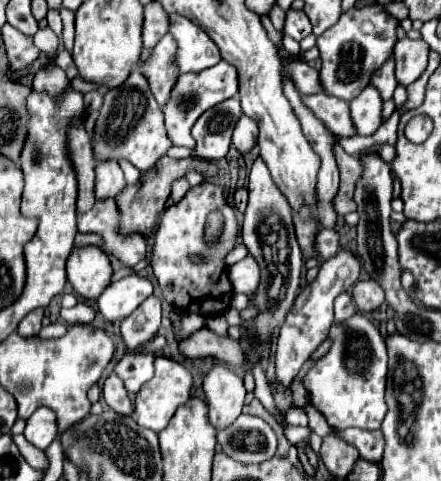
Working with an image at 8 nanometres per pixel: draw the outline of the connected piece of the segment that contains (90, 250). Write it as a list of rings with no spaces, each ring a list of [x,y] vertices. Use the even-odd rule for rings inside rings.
[[[98,246],[74,248],[66,262],[68,282],[76,296],[84,300],[98,300],[112,278],[112,266],[108,256]]]

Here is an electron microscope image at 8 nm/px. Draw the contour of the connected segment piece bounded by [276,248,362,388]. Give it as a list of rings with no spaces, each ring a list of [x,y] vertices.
[[[340,248],[332,258],[320,264],[320,272],[312,284],[306,284],[294,302],[294,308],[288,312],[278,340],[276,340],[276,380],[280,386],[288,388],[292,380],[298,376],[304,362],[312,356],[312,352],[326,340],[328,328],[334,320],[334,298],[342,292],[348,292],[360,278],[362,264],[354,256],[350,248]]]

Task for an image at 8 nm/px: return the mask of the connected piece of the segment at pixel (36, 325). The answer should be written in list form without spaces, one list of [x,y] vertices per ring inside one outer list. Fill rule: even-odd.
[[[36,308],[34,312],[26,314],[24,320],[18,324],[18,334],[20,336],[36,336],[42,328],[42,318],[44,318],[46,308]]]

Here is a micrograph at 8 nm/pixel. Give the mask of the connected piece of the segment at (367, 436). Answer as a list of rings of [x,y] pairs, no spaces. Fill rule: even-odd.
[[[346,428],[344,432],[340,432],[340,436],[346,442],[350,442],[352,446],[358,448],[360,458],[370,460],[370,462],[380,462],[382,460],[382,452],[384,452],[382,430],[366,432],[366,430],[360,430],[360,428]]]

